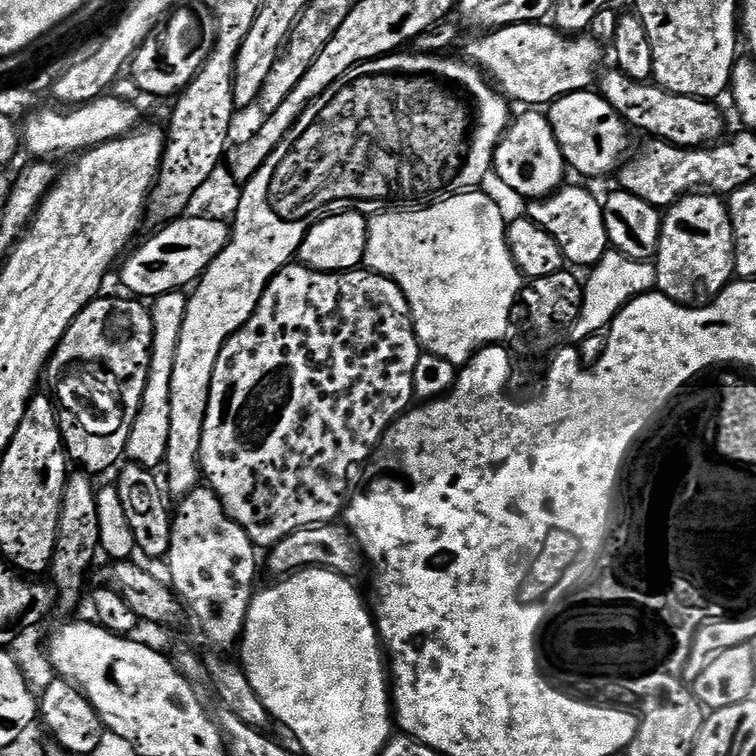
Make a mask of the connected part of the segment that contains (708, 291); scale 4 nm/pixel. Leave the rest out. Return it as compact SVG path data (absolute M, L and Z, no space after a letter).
M693 194L684 196L667 209L662 216L660 245L654 263L657 270L655 287L666 298L689 306L703 306L715 300L717 294L728 287L736 271L736 239L727 203L715 194Z

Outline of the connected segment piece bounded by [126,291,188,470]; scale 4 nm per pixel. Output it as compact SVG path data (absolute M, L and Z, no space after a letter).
M183 291L167 292L157 297L153 304L150 308L153 330L148 381L138 418L134 418L134 426L130 430L126 456L131 463L156 470L164 464L166 442L170 442L170 374L174 374L174 350L178 350L178 334L182 334L182 319L188 299Z

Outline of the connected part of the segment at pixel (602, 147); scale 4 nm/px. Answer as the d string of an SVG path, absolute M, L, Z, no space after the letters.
M599 91L572 92L558 97L547 109L546 115L564 155L564 163L571 171L573 168L584 176L604 176L612 171L615 173L622 157L629 151L630 132L624 118L615 112L614 106L604 100Z

